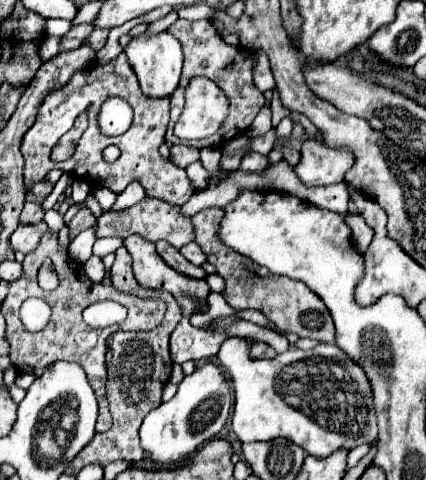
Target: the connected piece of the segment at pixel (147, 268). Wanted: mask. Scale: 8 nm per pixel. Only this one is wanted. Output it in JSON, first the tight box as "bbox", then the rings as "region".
{"bbox":[125,236,211,318],"region":[[[131,236],[131,238],[125,240],[125,248],[127,248],[127,252],[129,252],[131,258],[133,258],[133,272],[135,272],[137,282],[139,282],[141,286],[145,286],[145,288],[163,288],[163,290],[171,292],[171,294],[177,298],[177,302],[179,302],[179,306],[181,306],[181,310],[183,310],[183,316],[189,318],[191,314],[195,314],[195,310],[197,310],[199,306],[203,306],[203,304],[207,302],[207,296],[209,296],[209,292],[211,292],[211,290],[209,290],[209,284],[207,284],[205,280],[187,278],[187,276],[179,274],[177,270],[173,270],[171,266],[167,266],[167,264],[163,262],[163,258],[157,254],[153,242],[143,242],[143,238],[139,238],[139,236]]]}

